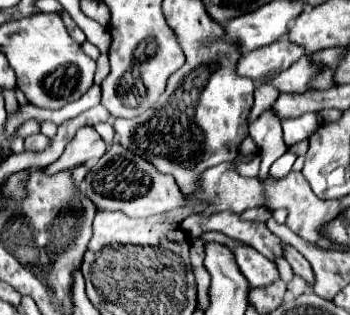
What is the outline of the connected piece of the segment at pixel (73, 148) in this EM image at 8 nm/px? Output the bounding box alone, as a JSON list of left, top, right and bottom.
[47,125,105,175]

